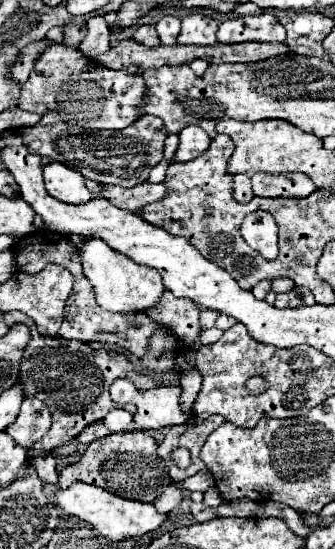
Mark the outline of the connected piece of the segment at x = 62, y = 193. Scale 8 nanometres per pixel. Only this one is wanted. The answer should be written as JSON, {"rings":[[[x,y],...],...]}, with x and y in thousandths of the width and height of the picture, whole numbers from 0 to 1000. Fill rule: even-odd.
{"rings":[[[143,297],[131,304],[131,333],[137,333],[137,348],[161,362],[191,370],[239,373],[275,359],[275,352],[257,344],[251,322],[233,311],[179,297]]]}

